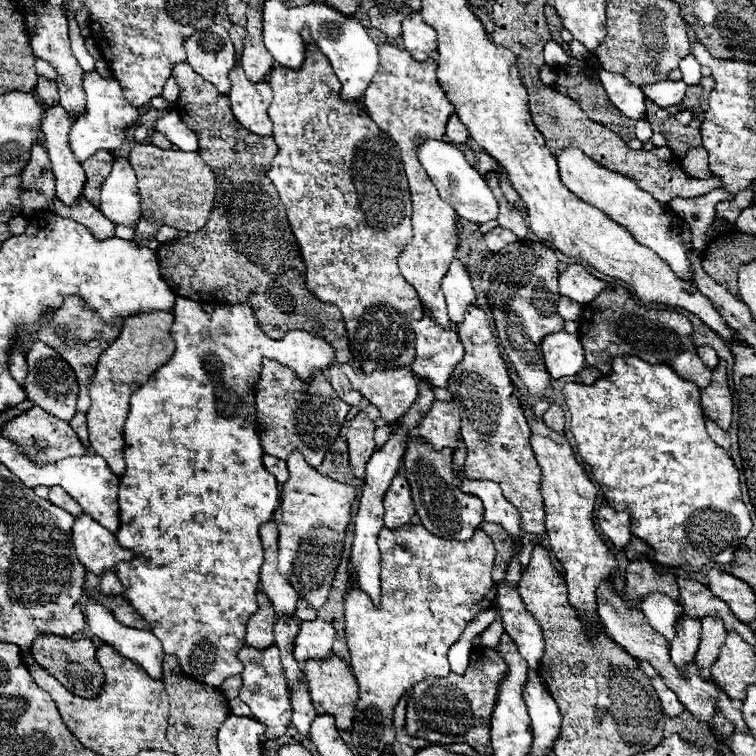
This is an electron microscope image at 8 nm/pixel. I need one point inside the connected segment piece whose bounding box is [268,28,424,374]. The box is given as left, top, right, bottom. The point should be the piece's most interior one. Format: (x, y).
(340, 178)

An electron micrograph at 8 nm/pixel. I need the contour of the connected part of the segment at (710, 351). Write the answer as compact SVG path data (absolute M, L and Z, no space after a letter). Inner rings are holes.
M700 346L700 348L698 348L698 356L700 356L700 360L702 360L710 370L716 368L716 364L718 364L718 356L716 356L714 348L710 348L710 346Z

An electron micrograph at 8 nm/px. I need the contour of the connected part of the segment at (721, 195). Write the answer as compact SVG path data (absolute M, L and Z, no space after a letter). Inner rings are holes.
M726 188L712 190L708 194L696 196L696 198L674 198L670 200L670 208L684 218L690 224L692 230L692 244L694 248L704 248L706 246L706 228L712 224L712 210L720 200L732 200L736 194L728 192Z

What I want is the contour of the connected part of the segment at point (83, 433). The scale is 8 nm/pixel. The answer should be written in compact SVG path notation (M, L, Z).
M76 414L76 416L72 418L70 426L72 426L72 430L76 432L76 436L80 438L80 442L82 442L84 446L88 446L88 430L86 430L86 416L84 416L84 414Z

